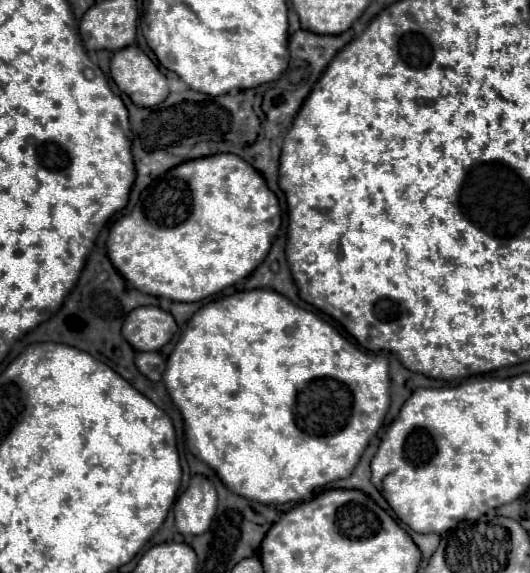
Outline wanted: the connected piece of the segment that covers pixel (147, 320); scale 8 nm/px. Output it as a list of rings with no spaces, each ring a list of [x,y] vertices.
[[[160,307],[134,309],[124,325],[122,335],[136,351],[160,351],[176,333],[176,321],[168,311]]]

